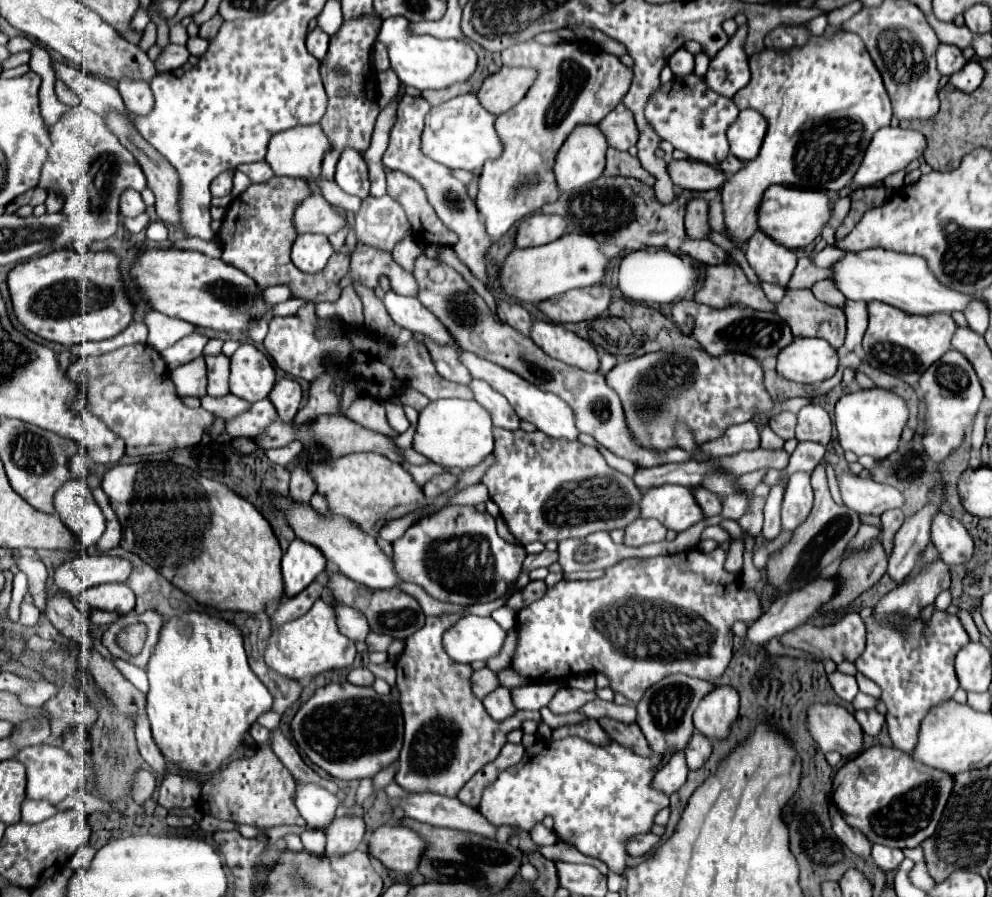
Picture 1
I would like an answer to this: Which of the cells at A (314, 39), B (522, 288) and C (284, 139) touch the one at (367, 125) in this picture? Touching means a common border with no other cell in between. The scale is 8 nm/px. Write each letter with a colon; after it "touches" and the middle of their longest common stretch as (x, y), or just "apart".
A: touches (327, 48)
B: apart
C: touches (326, 154)

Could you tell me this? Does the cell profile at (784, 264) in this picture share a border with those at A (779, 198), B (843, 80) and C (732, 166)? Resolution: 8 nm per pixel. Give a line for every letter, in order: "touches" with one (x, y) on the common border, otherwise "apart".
A: touches (775, 241)
B: touches (750, 238)
C: apart

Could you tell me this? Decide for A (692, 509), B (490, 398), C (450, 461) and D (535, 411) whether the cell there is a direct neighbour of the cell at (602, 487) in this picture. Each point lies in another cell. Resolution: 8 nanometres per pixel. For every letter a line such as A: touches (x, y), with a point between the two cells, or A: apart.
A: touches (640, 503)
B: touches (506, 428)
C: touches (493, 439)
D: touches (554, 436)

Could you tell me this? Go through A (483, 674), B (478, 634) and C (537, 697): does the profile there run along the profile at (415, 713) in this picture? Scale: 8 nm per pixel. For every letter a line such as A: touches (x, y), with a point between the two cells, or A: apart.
A: touches (471, 687)
B: touches (443, 647)
C: touches (525, 711)

